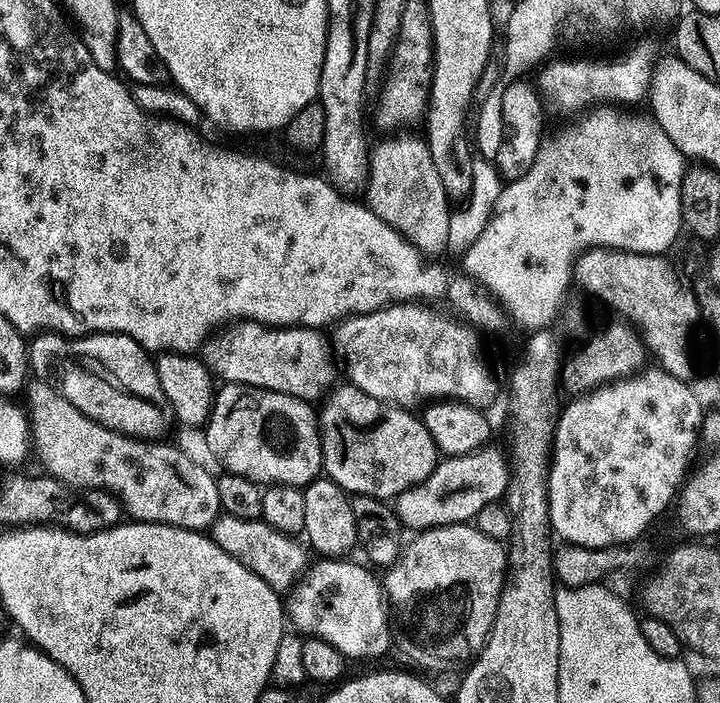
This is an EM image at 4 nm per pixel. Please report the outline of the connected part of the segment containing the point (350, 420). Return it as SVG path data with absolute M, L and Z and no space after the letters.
M350 382L337 383L323 397L318 408L323 475L352 496L373 496L385 502L401 496L415 484L421 484L436 468L438 449L434 438L430 438L430 430L426 430L423 419L419 415L411 416L412 414L409 409L370 398L370 394L358 390Z

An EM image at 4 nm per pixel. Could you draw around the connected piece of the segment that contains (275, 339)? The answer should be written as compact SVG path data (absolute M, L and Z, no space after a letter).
M241 320L213 331L202 345L202 359L213 377L221 381L316 402L338 380L334 348L324 334L314 328L269 326L256 320Z

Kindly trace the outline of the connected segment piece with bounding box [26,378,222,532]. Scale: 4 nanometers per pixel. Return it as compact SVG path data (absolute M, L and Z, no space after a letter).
M33 379L27 385L27 392L30 438L34 443L35 455L36 452L40 455L40 460L44 463L43 471L47 475L75 488L107 488L109 492L119 497L127 515L136 522L169 524L191 532L204 532L211 529L222 514L216 476L208 473L190 453L183 452L172 444L158 444L162 442L125 436L123 432L113 432L111 428L103 428L97 420L82 414L46 380Z

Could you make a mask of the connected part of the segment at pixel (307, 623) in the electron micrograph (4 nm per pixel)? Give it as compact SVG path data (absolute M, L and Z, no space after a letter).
M348 558L317 561L291 593L292 601L287 601L291 627L305 637L317 636L330 642L349 661L376 660L386 655L392 644L392 628L388 625L390 604L377 573L363 563L351 564Z

